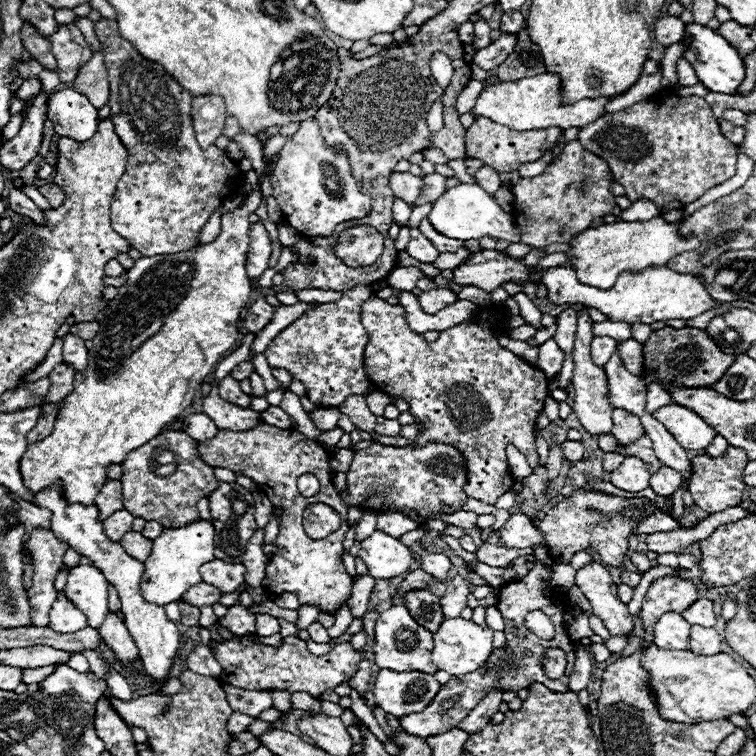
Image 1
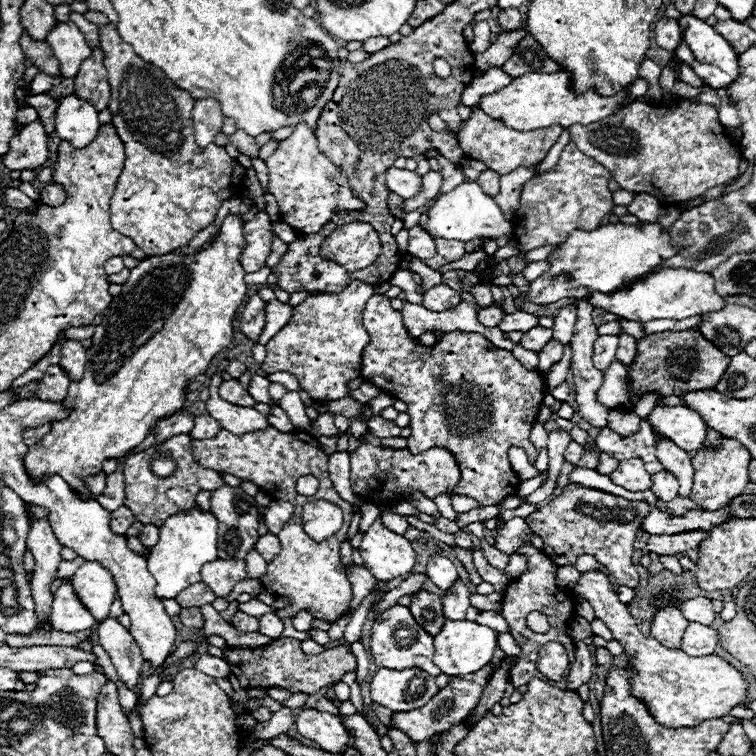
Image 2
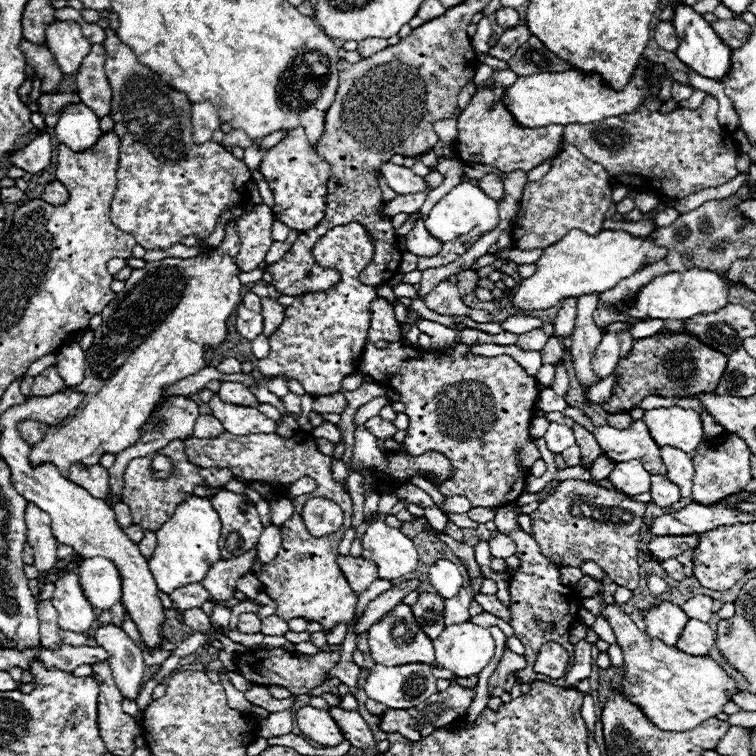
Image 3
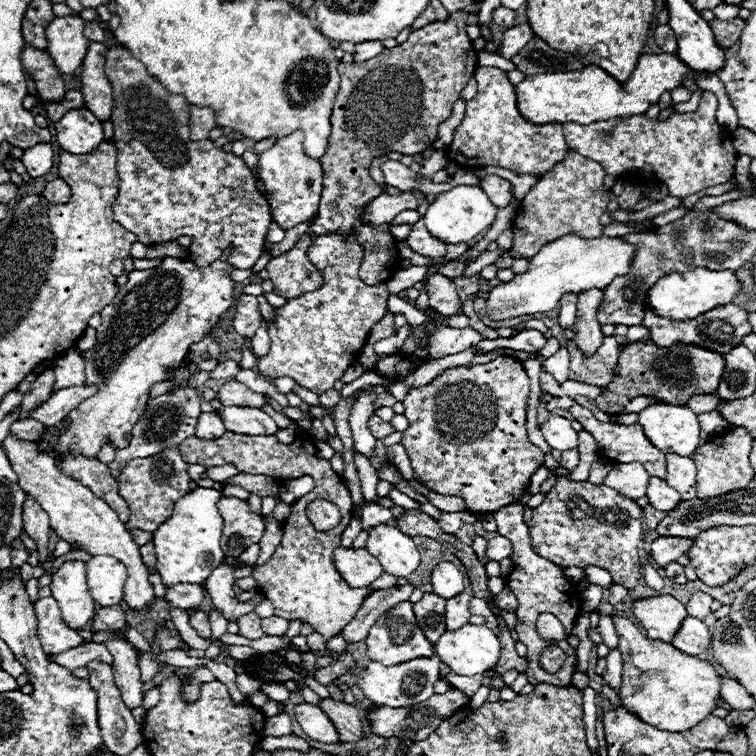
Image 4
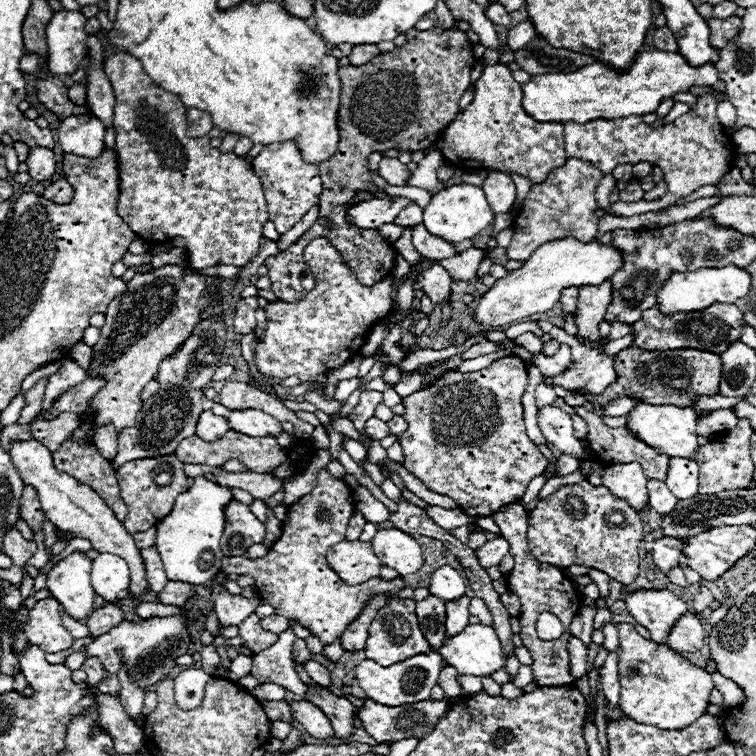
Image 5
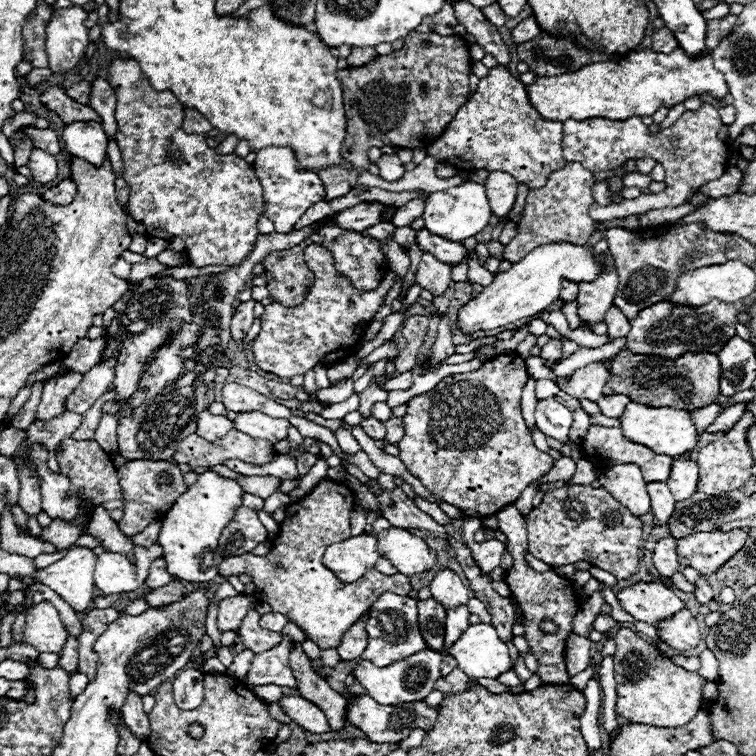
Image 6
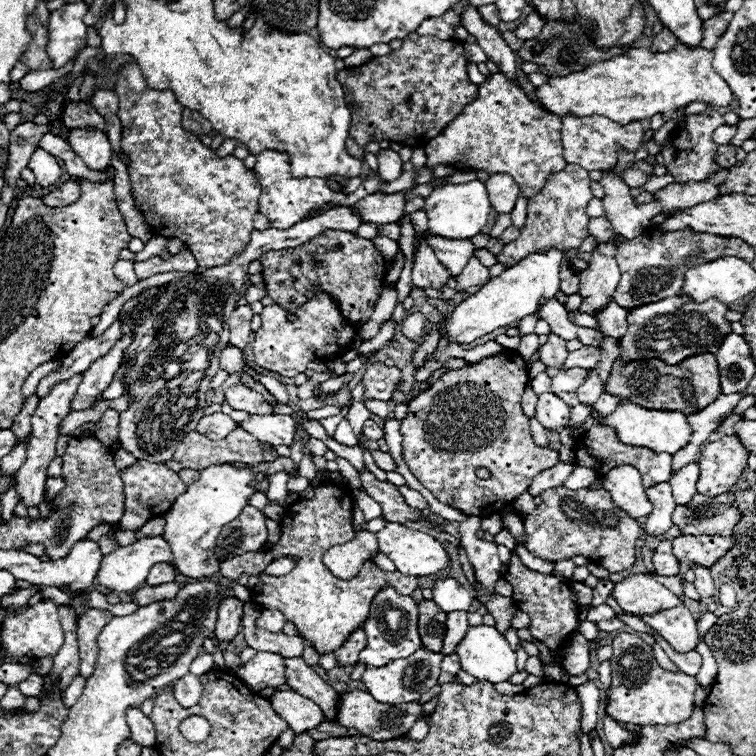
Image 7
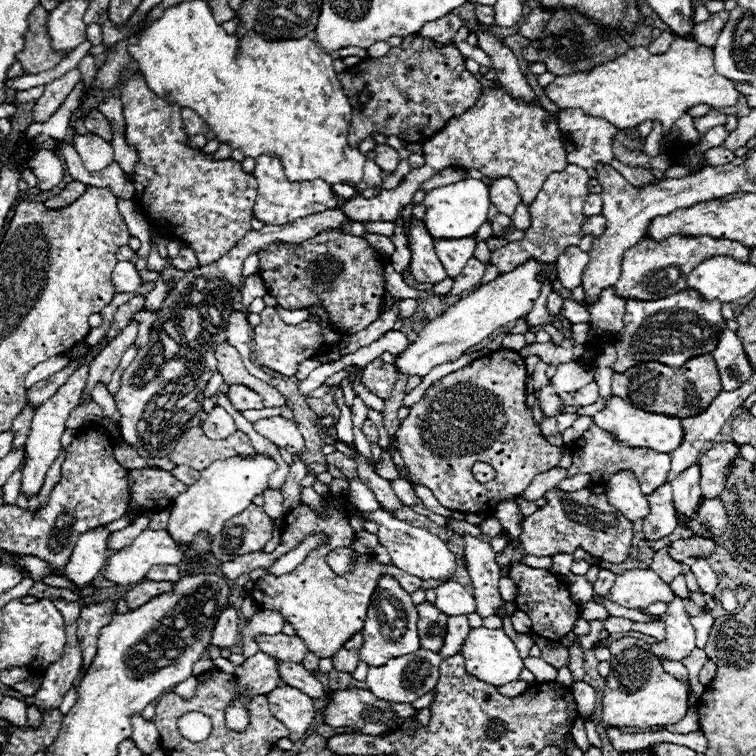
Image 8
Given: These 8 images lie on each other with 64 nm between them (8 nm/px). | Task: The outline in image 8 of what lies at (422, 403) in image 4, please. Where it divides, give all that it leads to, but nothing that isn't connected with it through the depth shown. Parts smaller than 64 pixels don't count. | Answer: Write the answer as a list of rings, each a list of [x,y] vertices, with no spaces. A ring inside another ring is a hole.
[[[496,350],[480,360],[470,362],[462,370],[456,370],[438,382],[434,382],[420,402],[410,408],[406,420],[402,420],[396,442],[400,456],[414,482],[432,490],[438,502],[458,512],[484,512],[490,516],[494,508],[506,500],[516,498],[538,474],[558,466],[564,448],[548,444],[540,426],[532,416],[532,408],[526,406],[526,366],[524,358],[512,350]],[[474,462],[486,462],[496,470],[492,482],[480,484],[472,476]]]

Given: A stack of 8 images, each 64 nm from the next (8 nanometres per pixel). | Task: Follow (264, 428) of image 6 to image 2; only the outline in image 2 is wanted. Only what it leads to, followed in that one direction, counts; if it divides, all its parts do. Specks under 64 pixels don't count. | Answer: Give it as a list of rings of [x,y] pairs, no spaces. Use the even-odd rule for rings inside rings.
[[[216,374],[208,386],[210,390],[210,400],[206,402],[208,414],[220,422],[220,426],[232,434],[244,434],[244,432],[256,432],[256,430],[264,430],[270,426],[268,418],[262,416],[258,410],[254,408],[240,408],[236,404],[224,402],[218,396],[218,386],[220,386],[220,376]]]

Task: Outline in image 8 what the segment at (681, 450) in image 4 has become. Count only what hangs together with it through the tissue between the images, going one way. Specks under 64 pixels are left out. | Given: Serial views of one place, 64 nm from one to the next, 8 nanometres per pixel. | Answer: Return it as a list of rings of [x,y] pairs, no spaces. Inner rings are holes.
[[[610,396],[606,398],[606,406],[604,410],[596,412],[592,416],[594,424],[608,430],[612,436],[616,436],[616,440],[626,442],[628,446],[638,446],[638,448],[652,448],[656,452],[672,452],[680,446],[682,442],[682,426],[680,426],[680,418],[676,416],[664,416],[664,414],[654,414],[654,412],[644,412],[628,402],[624,402],[618,396]]]

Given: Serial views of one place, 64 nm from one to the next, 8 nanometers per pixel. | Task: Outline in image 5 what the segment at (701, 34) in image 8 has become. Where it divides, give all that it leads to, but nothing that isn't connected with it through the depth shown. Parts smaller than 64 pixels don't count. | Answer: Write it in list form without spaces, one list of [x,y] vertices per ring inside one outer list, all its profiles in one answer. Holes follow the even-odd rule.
[[[730,16],[726,20],[716,20],[716,18],[710,18],[708,20],[708,28],[712,32],[710,36],[710,42],[714,48],[722,48],[726,42],[730,42],[736,32],[740,30],[740,18],[738,16]]]

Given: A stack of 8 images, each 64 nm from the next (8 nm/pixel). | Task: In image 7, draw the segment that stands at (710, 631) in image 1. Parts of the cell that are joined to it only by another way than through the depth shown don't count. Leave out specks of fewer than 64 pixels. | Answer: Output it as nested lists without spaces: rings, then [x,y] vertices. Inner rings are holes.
[[[684,604],[658,612],[658,614],[652,614],[652,616],[648,614],[648,616],[636,616],[636,618],[644,620],[648,626],[656,628],[676,652],[690,652],[698,644],[696,620],[684,608]]]

